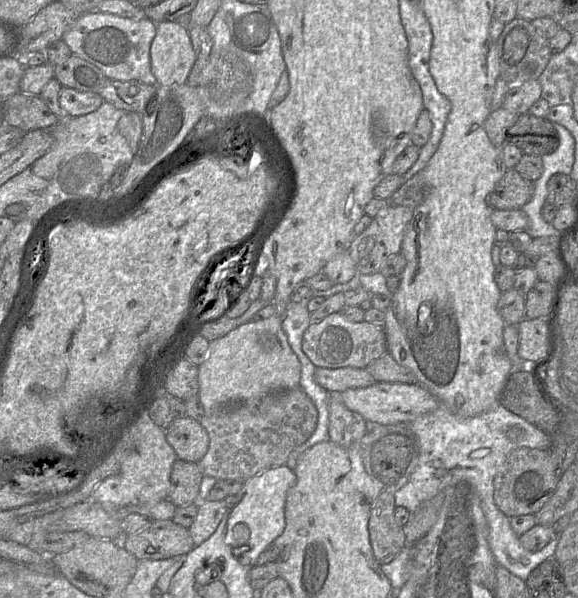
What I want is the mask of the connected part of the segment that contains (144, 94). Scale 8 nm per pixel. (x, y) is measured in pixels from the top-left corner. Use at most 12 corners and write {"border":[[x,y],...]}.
{"border":[[109,79],[98,94],[118,109],[141,114],[157,87]]}

